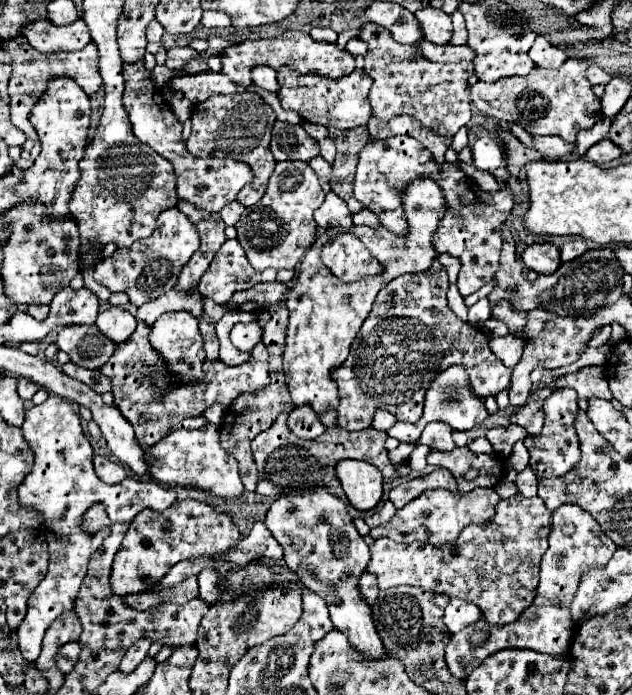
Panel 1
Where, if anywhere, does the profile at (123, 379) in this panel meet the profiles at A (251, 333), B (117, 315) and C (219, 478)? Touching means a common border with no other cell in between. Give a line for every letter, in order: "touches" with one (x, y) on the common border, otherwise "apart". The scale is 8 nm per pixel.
A: touches (254, 345)
B: touches (130, 335)
C: touches (163, 437)

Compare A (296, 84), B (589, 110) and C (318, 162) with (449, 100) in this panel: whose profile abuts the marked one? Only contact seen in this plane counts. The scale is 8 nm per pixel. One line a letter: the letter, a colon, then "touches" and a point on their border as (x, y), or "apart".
A: touches (369, 91)
B: touches (470, 97)
C: apart

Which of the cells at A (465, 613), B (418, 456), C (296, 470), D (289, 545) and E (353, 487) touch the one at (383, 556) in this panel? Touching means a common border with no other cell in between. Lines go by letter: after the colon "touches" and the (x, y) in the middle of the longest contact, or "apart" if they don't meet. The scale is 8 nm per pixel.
A: touches (470, 601)
B: apart
C: apart
D: touches (369, 558)
E: apart

